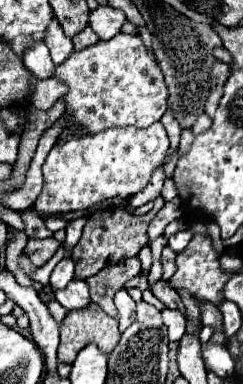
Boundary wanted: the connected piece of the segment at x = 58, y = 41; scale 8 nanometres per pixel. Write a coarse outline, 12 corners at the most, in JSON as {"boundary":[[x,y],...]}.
{"boundary":[[57,18],[49,24],[45,44],[59,66],[75,52]]}

